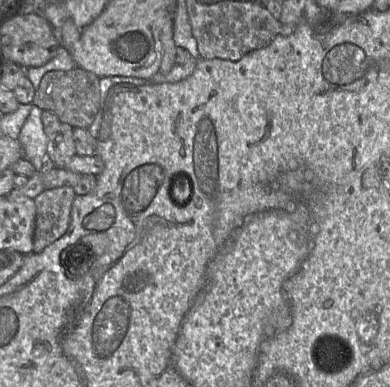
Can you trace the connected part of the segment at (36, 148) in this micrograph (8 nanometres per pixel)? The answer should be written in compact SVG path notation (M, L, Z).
M33 105L17 139L22 147L23 157L33 164L36 171L44 170L48 162L42 112L42 109Z

